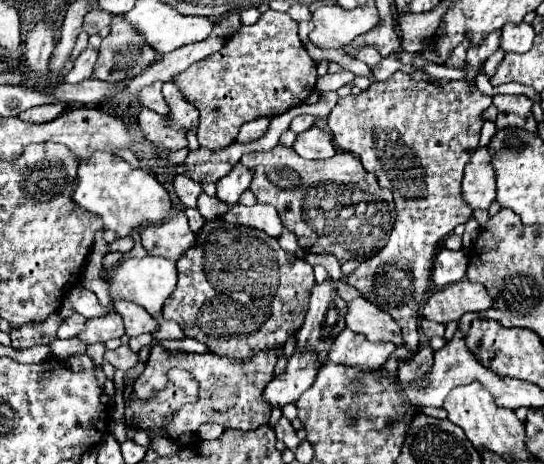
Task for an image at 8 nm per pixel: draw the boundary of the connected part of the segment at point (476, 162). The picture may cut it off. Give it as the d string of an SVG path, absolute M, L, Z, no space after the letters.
M478 147L464 169L462 199L470 205L472 211L488 209L490 203L496 199L494 171L490 169L488 161L490 153L486 153L486 147Z

